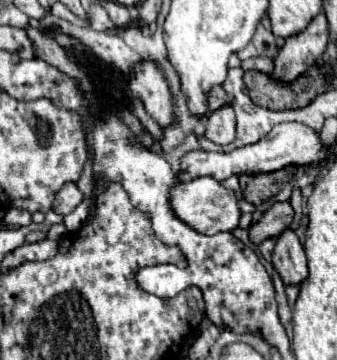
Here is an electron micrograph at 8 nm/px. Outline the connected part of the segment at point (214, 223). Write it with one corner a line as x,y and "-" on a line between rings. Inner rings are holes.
196,178
192,182
178,184
172,190
172,208
176,208
176,216
180,216
180,220
184,220
186,224
192,224
192,228
196,228
198,232
204,232
204,234
234,230
242,216
236,194
232,190
224,188
214,178

